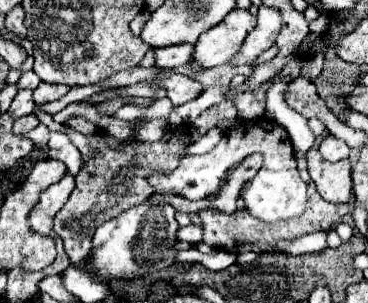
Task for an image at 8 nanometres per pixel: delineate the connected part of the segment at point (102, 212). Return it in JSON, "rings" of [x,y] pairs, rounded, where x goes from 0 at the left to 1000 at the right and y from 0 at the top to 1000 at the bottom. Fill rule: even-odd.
{"rings":[[[451,416],[429,469],[332,469],[299,449],[288,429],[255,429],[234,455],[255,502],[239,528],[223,528],[223,554],[207,581],[207,614],[185,667],[147,713],[147,766],[168,785],[190,865],[217,884],[234,838],[245,838],[255,759],[293,733],[304,713],[321,713],[337,693],[397,667],[413,640],[408,614],[397,607],[402,574],[413,574],[418,561],[467,568],[473,554],[484,554],[489,528],[505,515],[511,482],[522,475],[516,436],[495,416],[489,436],[467,416]],[[293,462],[315,462],[321,488],[304,488]]]}

